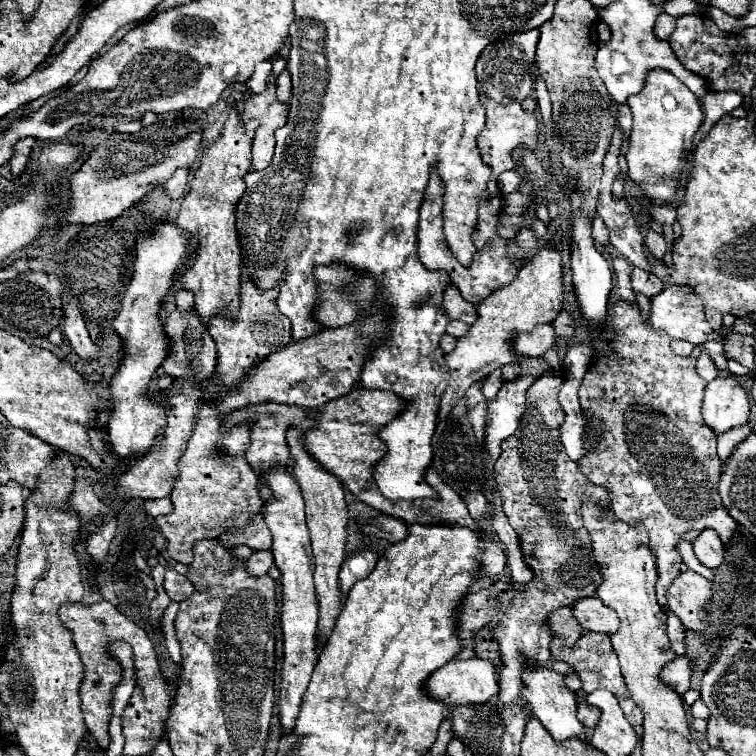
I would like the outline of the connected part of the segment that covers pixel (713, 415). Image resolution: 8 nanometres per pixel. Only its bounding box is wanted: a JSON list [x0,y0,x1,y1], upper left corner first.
[703,378,749,434]

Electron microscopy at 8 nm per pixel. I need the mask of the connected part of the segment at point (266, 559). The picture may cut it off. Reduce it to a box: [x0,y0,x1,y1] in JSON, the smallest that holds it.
[247,550,273,574]

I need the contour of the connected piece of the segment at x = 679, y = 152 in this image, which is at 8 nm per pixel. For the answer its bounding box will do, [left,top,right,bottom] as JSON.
[625,70,703,202]

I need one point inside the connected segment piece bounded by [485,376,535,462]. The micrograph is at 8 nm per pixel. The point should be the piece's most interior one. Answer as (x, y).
(503, 414)

